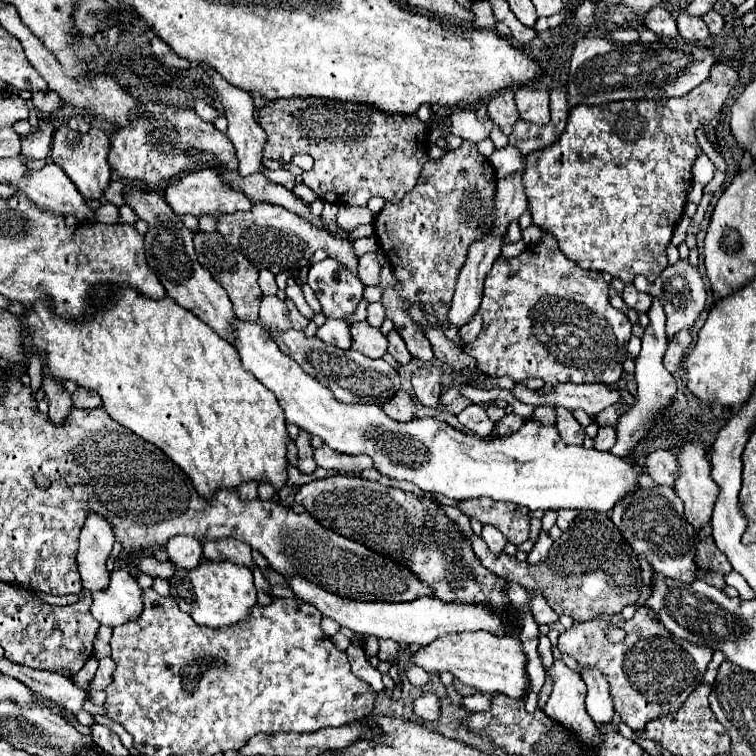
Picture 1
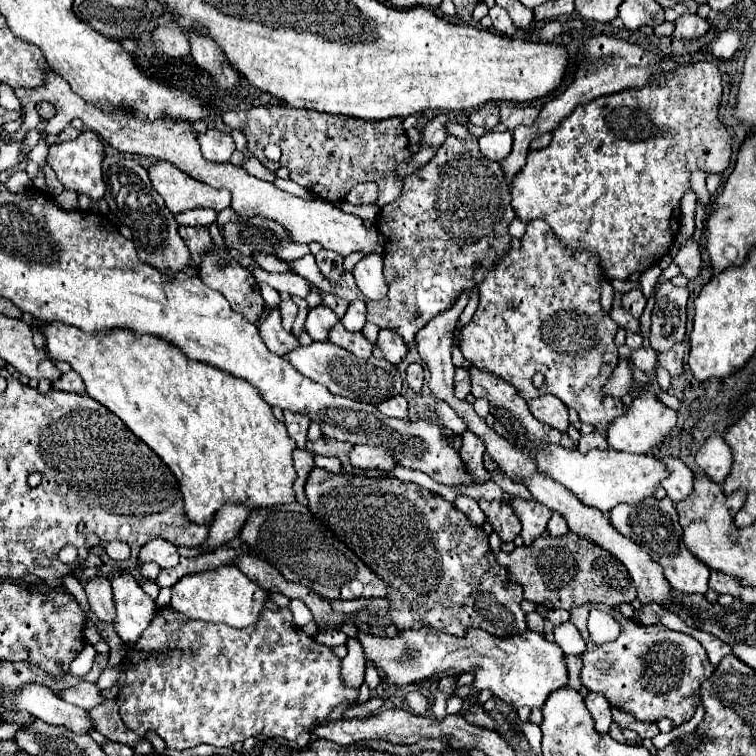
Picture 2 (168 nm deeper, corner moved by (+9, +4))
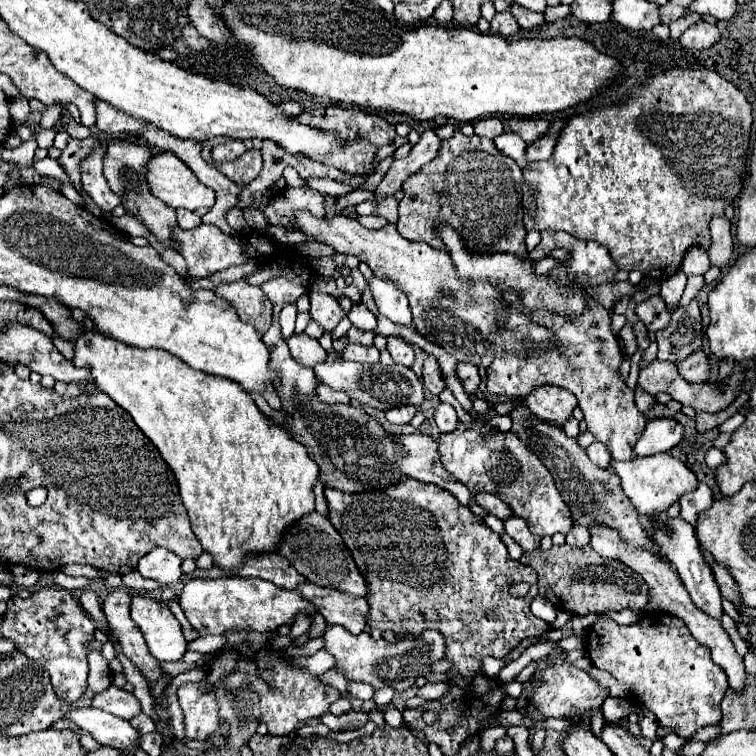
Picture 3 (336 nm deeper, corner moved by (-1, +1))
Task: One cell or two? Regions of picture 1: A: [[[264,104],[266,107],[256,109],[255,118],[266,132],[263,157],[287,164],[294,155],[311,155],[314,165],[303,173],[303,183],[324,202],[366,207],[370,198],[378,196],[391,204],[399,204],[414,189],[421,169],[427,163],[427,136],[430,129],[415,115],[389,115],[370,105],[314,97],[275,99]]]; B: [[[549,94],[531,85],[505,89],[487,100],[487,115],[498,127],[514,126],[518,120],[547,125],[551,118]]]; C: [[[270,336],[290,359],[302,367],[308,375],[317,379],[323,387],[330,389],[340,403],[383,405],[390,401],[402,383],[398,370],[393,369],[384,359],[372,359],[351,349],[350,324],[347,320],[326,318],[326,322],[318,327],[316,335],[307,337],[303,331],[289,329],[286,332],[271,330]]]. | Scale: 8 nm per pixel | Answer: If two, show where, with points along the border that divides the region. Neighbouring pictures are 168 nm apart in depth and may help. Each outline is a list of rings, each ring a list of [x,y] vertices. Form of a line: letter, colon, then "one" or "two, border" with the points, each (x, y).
A: one
B: two, border (514, 89), (513, 98), (519, 119)
C: two, border (314, 336), (340, 348), (350, 349)

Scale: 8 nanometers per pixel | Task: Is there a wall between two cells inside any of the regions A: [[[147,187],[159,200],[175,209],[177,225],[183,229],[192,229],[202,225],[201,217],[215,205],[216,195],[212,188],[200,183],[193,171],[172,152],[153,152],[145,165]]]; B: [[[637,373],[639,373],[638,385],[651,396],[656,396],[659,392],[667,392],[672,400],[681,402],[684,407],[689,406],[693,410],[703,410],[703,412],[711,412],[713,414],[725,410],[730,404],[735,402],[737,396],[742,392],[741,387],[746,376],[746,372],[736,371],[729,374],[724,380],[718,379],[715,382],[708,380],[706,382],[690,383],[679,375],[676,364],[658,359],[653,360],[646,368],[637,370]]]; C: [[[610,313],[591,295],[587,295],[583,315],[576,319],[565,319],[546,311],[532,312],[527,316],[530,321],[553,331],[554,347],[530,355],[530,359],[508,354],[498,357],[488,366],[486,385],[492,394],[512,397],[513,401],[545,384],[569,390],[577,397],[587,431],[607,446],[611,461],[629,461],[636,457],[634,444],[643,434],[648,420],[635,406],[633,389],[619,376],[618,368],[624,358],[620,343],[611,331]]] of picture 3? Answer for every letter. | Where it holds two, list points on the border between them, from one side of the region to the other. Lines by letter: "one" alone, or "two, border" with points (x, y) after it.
A: two, border (175, 209), (181, 206), (185, 207), (190, 211), (194, 211), (200, 217)
B: one
C: one

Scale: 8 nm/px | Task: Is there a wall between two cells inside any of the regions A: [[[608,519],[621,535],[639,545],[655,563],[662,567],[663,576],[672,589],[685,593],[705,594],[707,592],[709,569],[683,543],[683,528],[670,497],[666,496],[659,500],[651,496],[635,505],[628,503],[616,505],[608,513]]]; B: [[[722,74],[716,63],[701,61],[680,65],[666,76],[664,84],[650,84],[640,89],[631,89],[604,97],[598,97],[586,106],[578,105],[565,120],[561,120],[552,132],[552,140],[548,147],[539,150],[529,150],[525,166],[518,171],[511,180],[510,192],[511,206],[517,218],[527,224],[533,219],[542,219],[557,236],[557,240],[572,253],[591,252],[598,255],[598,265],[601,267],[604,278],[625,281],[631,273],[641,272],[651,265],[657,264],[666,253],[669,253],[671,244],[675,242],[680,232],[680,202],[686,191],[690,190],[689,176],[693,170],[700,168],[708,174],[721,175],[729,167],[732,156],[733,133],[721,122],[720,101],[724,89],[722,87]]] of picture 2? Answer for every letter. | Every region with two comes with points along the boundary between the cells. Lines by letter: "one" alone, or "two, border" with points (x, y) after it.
A: one
B: one

